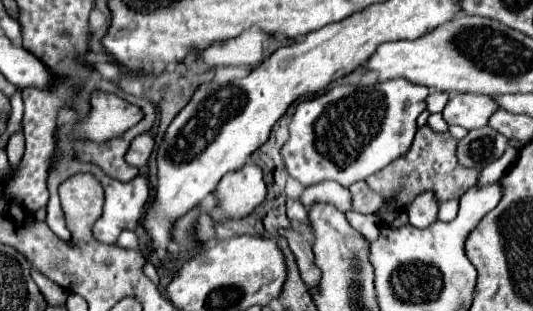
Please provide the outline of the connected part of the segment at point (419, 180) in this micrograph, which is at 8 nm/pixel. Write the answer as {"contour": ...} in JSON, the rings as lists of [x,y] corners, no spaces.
{"contour":[[[424,125],[416,131],[410,151],[400,159],[392,161],[388,167],[380,169],[378,173],[366,177],[366,185],[372,191],[380,193],[384,201],[392,201],[398,211],[406,209],[420,193],[426,193],[426,191],[432,191],[438,203],[444,203],[448,199],[460,199],[460,195],[478,181],[480,169],[476,167],[466,169],[458,165],[456,145],[458,141],[450,133],[436,133],[428,125]]]}

